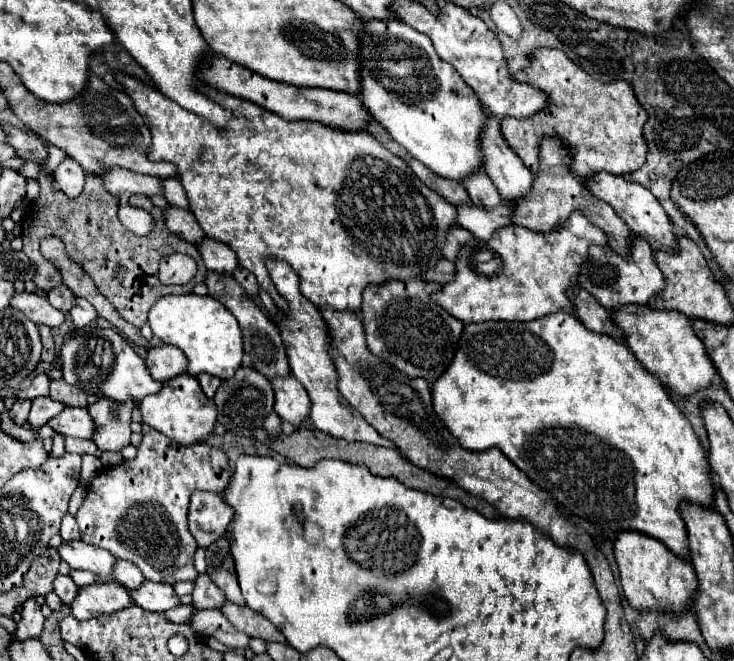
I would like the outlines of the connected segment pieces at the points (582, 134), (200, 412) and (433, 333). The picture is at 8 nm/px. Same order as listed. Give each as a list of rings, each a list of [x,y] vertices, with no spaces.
[[[538,51],[538,55],[532,55],[530,59],[532,65],[514,77],[546,91],[552,105],[530,119],[502,119],[502,135],[532,173],[540,171],[538,153],[546,135],[560,139],[572,149],[574,173],[580,179],[590,179],[602,171],[628,177],[646,163],[648,143],[642,127],[648,121],[648,115],[638,103],[630,83],[616,81],[604,85],[576,67],[562,51]]]
[[[188,373],[166,381],[160,393],[142,399],[140,411],[142,411],[142,421],[146,425],[168,435],[170,439],[174,439],[180,445],[194,445],[194,443],[206,441],[208,435],[214,431],[214,425],[216,425],[214,403],[202,393],[198,379],[188,375]]]
[[[410,279],[410,283],[402,281],[386,281],[378,287],[368,287],[364,291],[364,301],[362,301],[362,323],[364,323],[364,333],[366,333],[366,345],[368,349],[382,361],[394,365],[400,373],[416,379],[422,377],[428,383],[434,383],[452,363],[454,349],[462,337],[464,323],[448,315],[430,295],[428,283],[422,279]]]

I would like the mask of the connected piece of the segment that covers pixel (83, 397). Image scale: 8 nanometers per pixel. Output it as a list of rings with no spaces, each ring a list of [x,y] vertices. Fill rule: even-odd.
[[[64,379],[50,381],[50,397],[56,401],[62,401],[64,405],[72,405],[72,407],[88,407],[90,403],[96,401],[96,397],[86,395],[82,389],[74,385],[68,385]]]

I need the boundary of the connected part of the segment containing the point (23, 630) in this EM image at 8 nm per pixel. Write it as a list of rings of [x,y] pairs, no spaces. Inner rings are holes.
[[[28,599],[22,607],[22,619],[16,627],[16,639],[18,641],[26,641],[26,639],[36,639],[42,633],[44,627],[44,615],[40,611],[40,605],[36,603],[36,599]]]

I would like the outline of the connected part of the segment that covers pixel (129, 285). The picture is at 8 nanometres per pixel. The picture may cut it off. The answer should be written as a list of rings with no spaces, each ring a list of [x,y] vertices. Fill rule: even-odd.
[[[40,163],[40,173],[38,173],[38,183],[40,183],[40,197],[38,201],[30,203],[28,209],[24,211],[22,219],[22,241],[24,241],[24,253],[28,259],[34,263],[36,273],[34,273],[34,283],[40,287],[44,293],[56,289],[62,285],[62,275],[56,269],[54,263],[50,263],[42,253],[40,253],[40,241],[44,237],[56,235],[64,241],[68,257],[78,263],[96,283],[98,291],[116,307],[116,311],[134,327],[142,327],[146,323],[150,307],[164,295],[170,293],[190,293],[194,285],[204,283],[208,269],[202,261],[202,255],[196,245],[180,239],[166,227],[164,213],[146,197],[146,195],[132,195],[130,205],[142,207],[150,211],[156,219],[156,227],[148,237],[136,237],[132,235],[126,227],[120,225],[116,217],[118,209],[118,197],[106,191],[104,181],[98,175],[88,175],[86,179],[86,189],[78,199],[70,199],[60,191],[54,191],[52,187],[52,175],[46,171],[46,165]],[[172,253],[186,253],[196,259],[198,263],[198,273],[196,277],[186,283],[186,285],[162,285],[158,279],[158,263],[162,257],[172,255]]]

